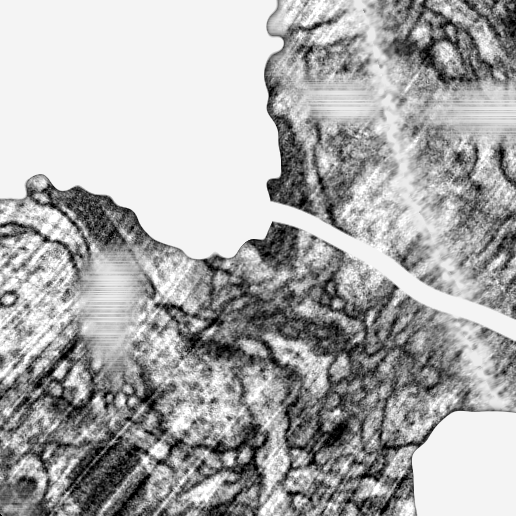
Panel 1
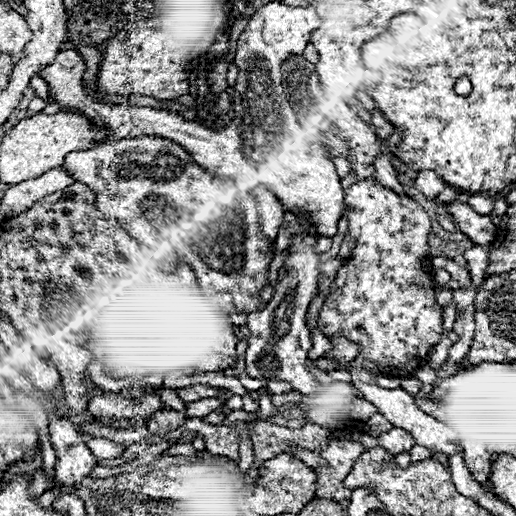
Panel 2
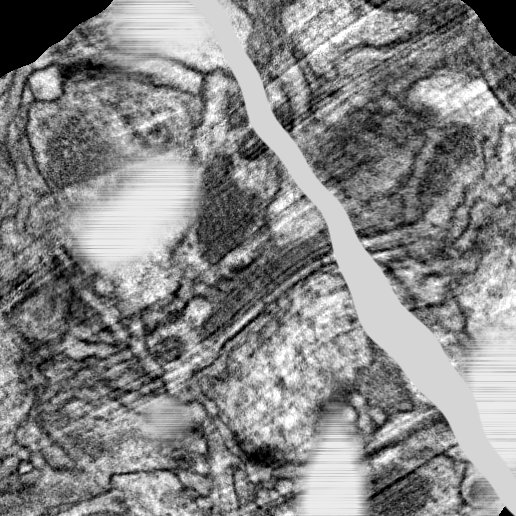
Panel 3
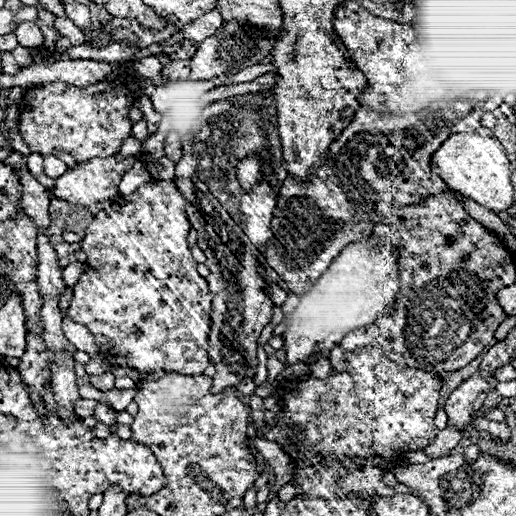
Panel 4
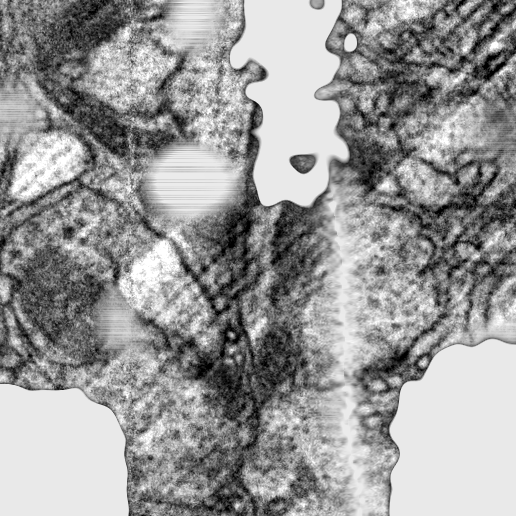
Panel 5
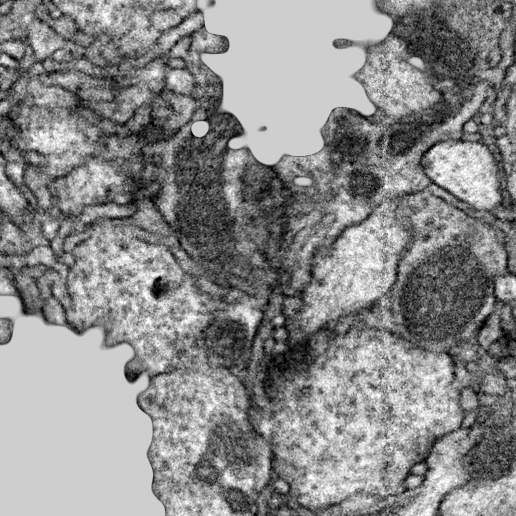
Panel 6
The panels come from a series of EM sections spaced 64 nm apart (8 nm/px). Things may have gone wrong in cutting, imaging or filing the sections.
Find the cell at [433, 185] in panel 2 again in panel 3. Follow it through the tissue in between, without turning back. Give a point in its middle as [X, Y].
[452, 318]

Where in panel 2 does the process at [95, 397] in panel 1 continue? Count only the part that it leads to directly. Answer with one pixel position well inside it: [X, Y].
[477, 255]

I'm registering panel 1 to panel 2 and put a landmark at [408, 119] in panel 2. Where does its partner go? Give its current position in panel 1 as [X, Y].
[63, 281]

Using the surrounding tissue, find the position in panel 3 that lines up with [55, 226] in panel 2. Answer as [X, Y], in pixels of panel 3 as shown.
[150, 115]

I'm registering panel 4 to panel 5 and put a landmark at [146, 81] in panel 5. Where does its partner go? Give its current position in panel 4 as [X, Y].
[385, 82]

